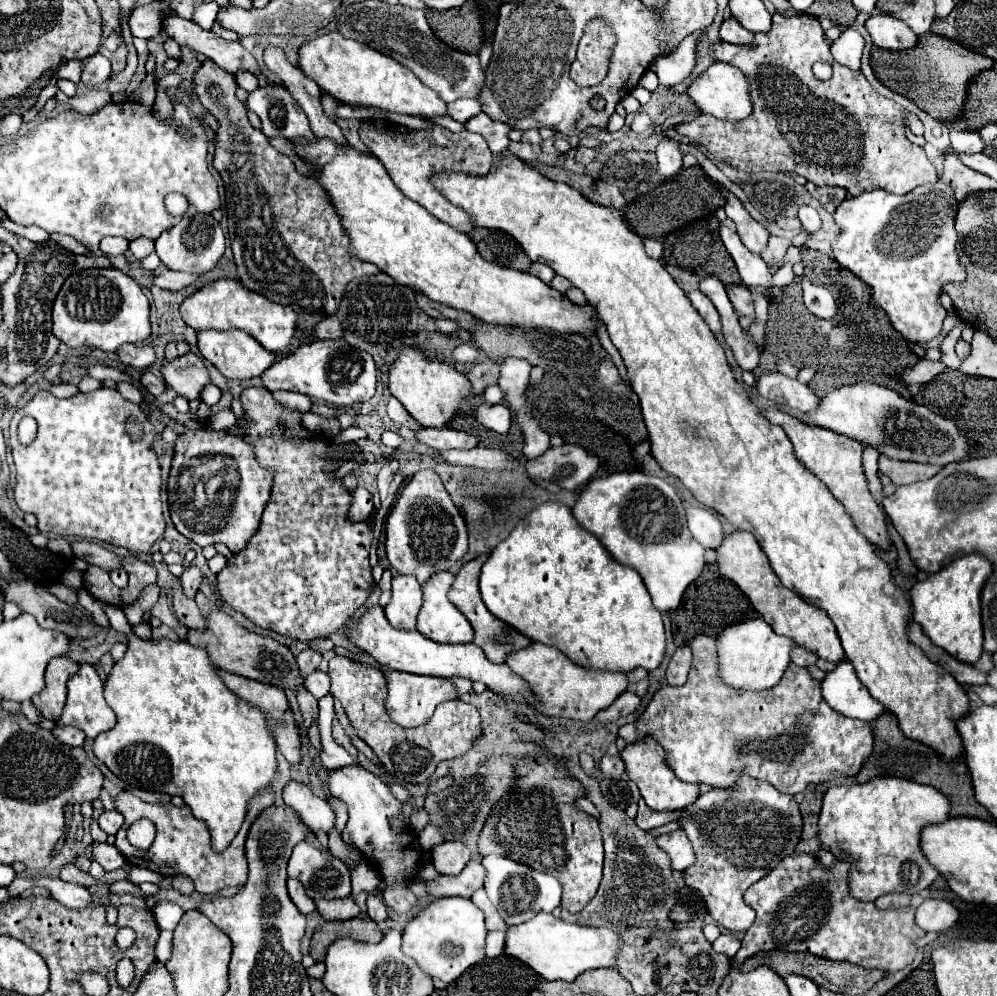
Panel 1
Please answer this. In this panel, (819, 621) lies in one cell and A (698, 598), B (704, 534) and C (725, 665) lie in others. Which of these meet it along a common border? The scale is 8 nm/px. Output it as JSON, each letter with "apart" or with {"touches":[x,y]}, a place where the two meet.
{"A":{"touches":[738,587]},"B":{"touches":[722,540]},"C":{"touches":[776,632]}}

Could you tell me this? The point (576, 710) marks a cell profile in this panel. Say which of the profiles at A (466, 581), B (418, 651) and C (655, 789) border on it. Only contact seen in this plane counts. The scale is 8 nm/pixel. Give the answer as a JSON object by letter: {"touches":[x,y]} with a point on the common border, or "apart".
{"A":{"touches":[517,651]},"B":{"touches":[522,679]},"C":"apart"}

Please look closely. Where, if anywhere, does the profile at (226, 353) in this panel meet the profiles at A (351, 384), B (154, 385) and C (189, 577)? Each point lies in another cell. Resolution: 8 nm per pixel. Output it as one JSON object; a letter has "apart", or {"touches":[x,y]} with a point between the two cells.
{"A":{"touches":[266,369]},"B":"apart","C":"apart"}

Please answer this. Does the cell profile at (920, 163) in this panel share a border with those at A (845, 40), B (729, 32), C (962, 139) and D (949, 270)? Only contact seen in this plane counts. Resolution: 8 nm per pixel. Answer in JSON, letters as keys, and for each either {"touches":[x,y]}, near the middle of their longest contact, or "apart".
{"A":{"touches":[841,63]},"B":{"touches":[739,44]},"C":"apart","D":{"touches":[892,192]}}

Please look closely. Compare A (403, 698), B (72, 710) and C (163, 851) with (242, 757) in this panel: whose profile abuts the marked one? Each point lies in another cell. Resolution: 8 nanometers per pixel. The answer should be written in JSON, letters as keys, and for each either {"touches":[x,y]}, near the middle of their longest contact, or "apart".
{"A":"apart","B":{"touches":[111,708]},"C":{"touches":[209,831]}}

